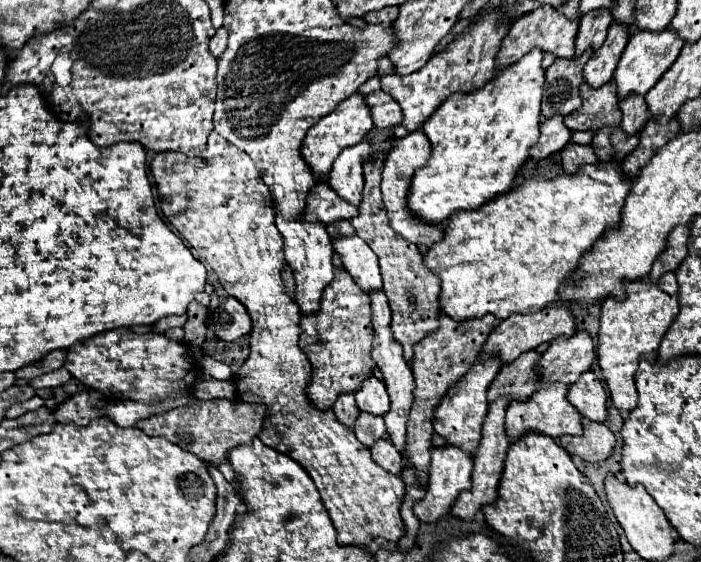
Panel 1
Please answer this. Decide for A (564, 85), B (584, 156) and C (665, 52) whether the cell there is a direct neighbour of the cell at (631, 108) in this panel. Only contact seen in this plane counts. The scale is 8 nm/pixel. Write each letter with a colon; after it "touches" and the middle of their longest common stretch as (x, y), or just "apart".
A: apart
B: apart
C: touches (634, 93)

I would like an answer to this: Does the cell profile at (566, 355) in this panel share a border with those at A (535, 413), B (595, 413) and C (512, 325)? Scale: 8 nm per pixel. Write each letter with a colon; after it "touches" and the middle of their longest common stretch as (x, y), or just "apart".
A: touches (557, 380)
B: touches (580, 376)
C: touches (563, 335)

